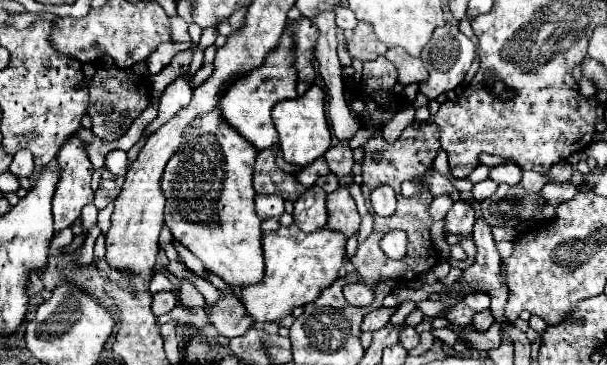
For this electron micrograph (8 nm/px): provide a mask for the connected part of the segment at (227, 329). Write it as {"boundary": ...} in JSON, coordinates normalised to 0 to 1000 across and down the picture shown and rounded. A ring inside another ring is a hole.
{"boundary":[[[384,786],[367,797],[354,836],[351,841],[338,836],[338,858],[344,863],[344,879],[354,890],[361,918],[394,923],[394,918],[404,918],[404,907],[417,890],[417,874],[410,874],[397,825],[387,814]],[[354,836],[361,841],[354,847]]]}

